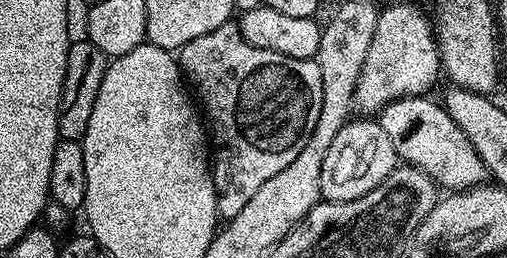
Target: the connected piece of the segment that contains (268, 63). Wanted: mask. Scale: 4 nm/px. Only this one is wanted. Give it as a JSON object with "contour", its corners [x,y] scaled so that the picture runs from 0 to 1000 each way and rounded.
{"contour":[[[454,78],[357,182],[353,252],[385,364],[389,345],[393,395],[396,376],[418,547],[428,547],[416,655],[430,833],[444,853],[462,845],[511,725],[542,667],[558,667],[598,589],[598,558],[613,543],[637,388],[629,248],[613,225],[576,225],[503,186],[475,132],[473,97]]]}

